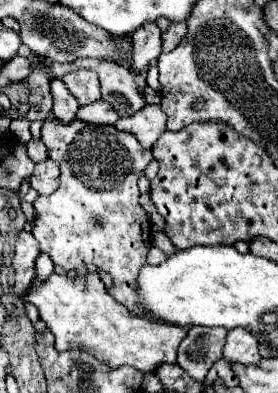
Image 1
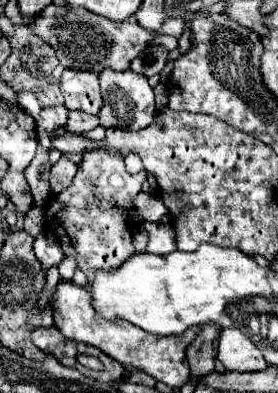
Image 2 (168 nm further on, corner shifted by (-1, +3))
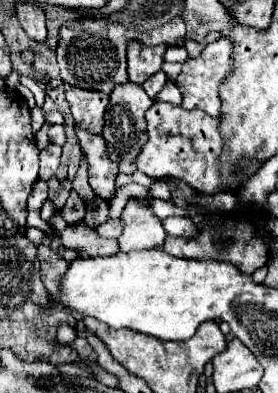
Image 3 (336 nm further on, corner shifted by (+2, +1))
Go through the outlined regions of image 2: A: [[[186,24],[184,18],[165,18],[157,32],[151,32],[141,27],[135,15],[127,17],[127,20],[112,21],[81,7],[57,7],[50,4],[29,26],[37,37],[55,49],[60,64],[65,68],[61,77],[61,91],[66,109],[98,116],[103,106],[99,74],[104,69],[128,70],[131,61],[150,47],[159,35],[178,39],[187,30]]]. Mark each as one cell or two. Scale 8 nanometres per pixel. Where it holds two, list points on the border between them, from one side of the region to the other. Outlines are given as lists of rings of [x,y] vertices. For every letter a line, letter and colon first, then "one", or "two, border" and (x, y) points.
A: two, border (65, 68), (90, 70), (98, 74)

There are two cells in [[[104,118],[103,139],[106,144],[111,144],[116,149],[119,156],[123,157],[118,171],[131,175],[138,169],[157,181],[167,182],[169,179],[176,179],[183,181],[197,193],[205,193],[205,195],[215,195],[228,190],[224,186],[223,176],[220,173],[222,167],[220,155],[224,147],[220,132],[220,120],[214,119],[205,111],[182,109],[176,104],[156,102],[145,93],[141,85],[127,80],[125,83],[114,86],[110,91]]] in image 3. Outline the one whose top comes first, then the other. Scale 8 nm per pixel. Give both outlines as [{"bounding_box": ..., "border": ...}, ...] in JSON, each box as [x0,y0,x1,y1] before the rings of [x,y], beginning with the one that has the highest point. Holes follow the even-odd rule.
[{"bounding_box":[102,80,154,175],"border":[[[131,80],[114,86],[110,91],[108,106],[104,113],[105,124],[103,124],[102,136],[106,144],[111,144],[117,154],[123,157],[123,162],[118,166],[118,171],[122,173],[131,175],[136,170],[133,164],[134,159],[138,152],[141,152],[142,144],[145,144],[148,138],[145,115],[154,102],[141,85]]]},{"bounding_box":[134,101,228,195],"border":[[[156,101],[146,112],[145,120],[148,138],[134,159],[136,169],[157,181],[183,181],[197,193],[205,195],[215,195],[228,190],[220,173],[220,155],[224,147],[220,120],[199,109],[182,109],[176,104]]]}]

